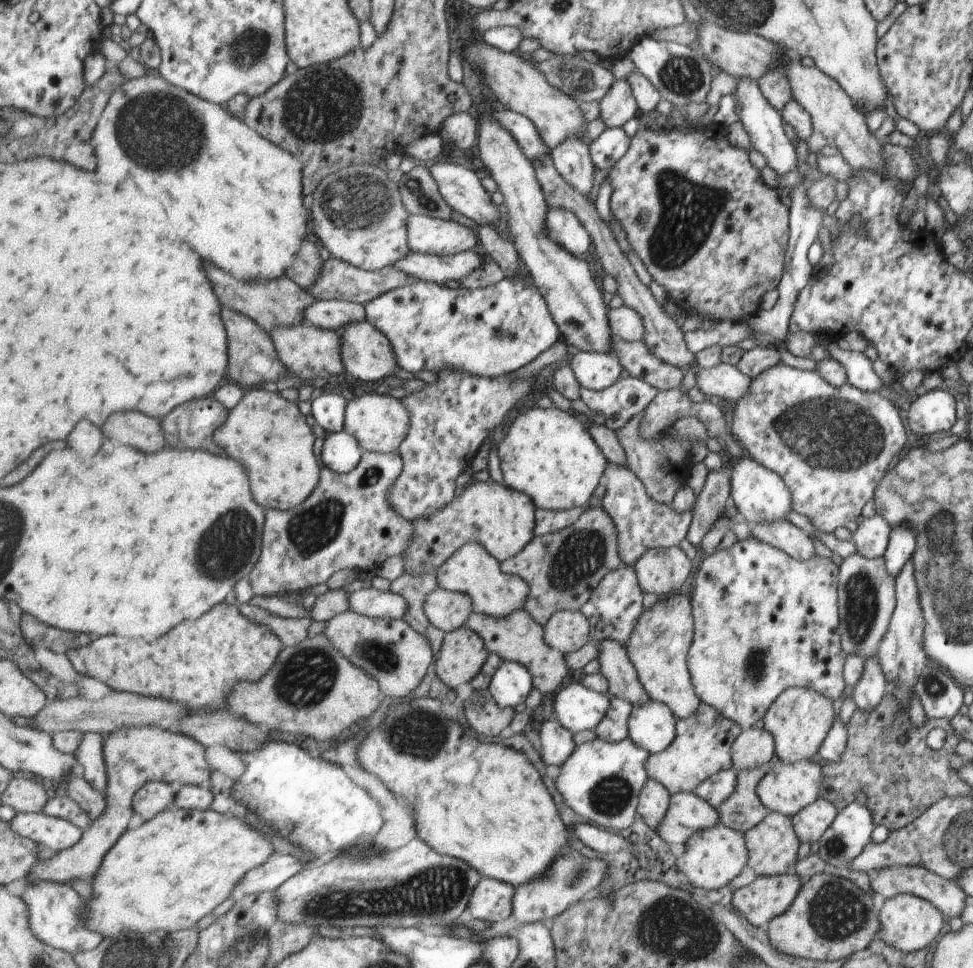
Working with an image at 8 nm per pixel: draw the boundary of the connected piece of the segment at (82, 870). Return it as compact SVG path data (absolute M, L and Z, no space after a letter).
M125 727L110 733L104 742L104 755L108 768L106 807L103 814L89 828L84 829L82 839L71 848L55 854L50 860L38 861L29 881L53 881L69 883L73 878L94 882L101 863L131 824L134 796L151 781L182 785L205 785L218 775L209 764L207 747L196 738L171 732L159 727Z

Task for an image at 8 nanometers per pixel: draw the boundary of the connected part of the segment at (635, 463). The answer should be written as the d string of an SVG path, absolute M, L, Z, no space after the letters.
M643 411L629 418L621 429L615 430L616 436L625 452L626 466L644 483L649 498L660 505L669 506L673 496L689 476L689 446L691 442L707 442L703 425L696 418L681 416L675 419L660 435L646 439L640 435L640 422Z

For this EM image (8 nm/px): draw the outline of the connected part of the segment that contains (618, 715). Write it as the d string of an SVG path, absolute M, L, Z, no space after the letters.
M609 696L611 702L605 716L596 724L595 734L601 740L617 742L627 738L627 720L631 714L632 705L629 701Z

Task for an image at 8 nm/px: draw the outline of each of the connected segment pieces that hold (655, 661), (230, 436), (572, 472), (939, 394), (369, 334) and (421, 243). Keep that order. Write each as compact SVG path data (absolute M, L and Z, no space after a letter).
M677 592L661 596L651 607L643 609L623 646L649 698L668 705L677 720L693 714L700 708L699 698L691 688L689 671L685 668L685 654L690 642L689 602L685 595Z
M267 387L247 391L229 412L229 420L215 430L214 439L218 445L221 444L226 454L241 460L249 468L253 496L264 509L287 510L299 507L320 484L323 463L315 451L318 438L315 438L297 403L286 400L279 392L270 392Z
M531 407L509 424L507 434L496 444L502 484L532 498L538 509L564 511L582 507L593 494L605 458L588 430L573 416L555 407Z
M945 390L919 391L912 395L907 410L907 424L911 434L929 436L945 432L955 422L955 400Z
M365 320L353 323L342 336L342 359L356 380L377 382L399 368L396 353L384 333Z
M411 214L407 237L411 252L425 255L452 255L471 250L477 242L472 228L456 221Z

